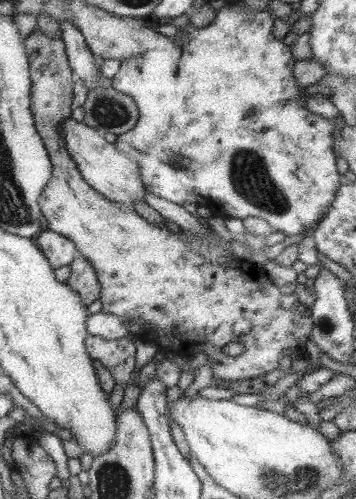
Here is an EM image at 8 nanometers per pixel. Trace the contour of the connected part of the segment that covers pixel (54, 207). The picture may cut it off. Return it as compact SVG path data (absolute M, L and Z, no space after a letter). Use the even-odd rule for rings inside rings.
M35 30L26 38L25 45L32 80L30 109L35 128L43 139L52 164L52 177L39 197L39 206L48 220L49 229L74 242L80 255L92 264L102 288L102 311L114 313L130 333L149 338L163 350L168 350L173 345L176 354L187 344L191 344L191 352L204 352L208 356L213 377L219 381L235 382L266 376L280 368L279 360L284 351L288 352L293 360L305 358L305 347L313 330L313 319L310 317L312 312L309 307L304 313L292 311L296 304L300 303L294 292L282 293L265 270L251 261L227 254L201 235L183 230L173 233L165 226L150 223L139 216L133 207L105 198L83 180L77 164L67 152L63 135L59 133L60 122L71 118L75 81L75 75L68 63L65 43L62 38L50 39L40 30ZM241 318L251 322L251 331L237 336L233 333L233 326ZM235 340L244 342L243 354L237 357L224 354L223 347Z

